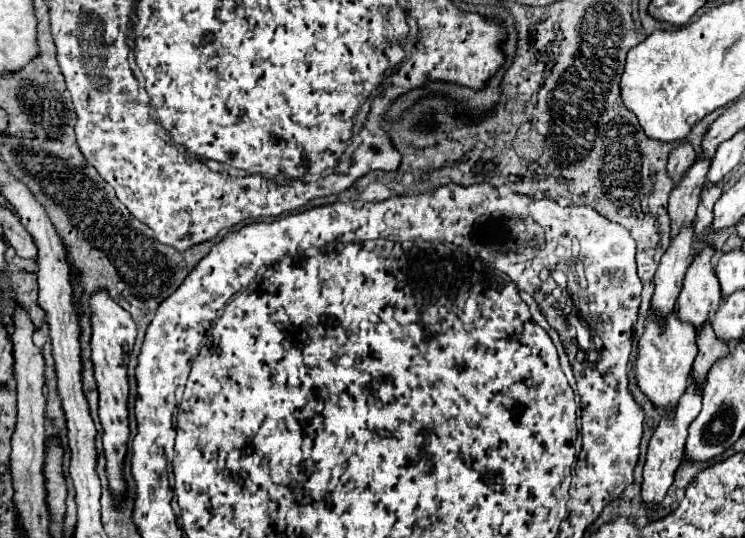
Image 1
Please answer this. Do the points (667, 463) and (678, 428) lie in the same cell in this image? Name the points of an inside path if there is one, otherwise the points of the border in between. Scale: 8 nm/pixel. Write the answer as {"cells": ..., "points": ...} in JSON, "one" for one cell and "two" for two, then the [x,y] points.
{"cells":"one","points":[[669,445]]}

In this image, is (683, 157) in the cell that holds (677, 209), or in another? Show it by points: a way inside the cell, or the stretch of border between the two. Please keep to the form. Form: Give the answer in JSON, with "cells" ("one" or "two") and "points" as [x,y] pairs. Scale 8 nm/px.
{"cells":"two","points":[[675,185],[678,185],[682,181],[682,178],[686,175],[686,172],[689,171],[691,165],[694,164],[694,162],[696,161],[697,155]]}

